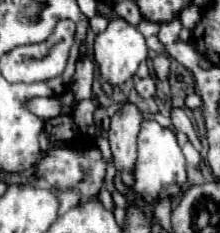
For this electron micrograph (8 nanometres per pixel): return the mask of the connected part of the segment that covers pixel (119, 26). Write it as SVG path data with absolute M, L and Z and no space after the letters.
M123 19L109 21L109 27L95 37L95 63L99 65L105 95L111 95L113 87L117 87L117 83L125 83L127 79L131 79L137 73L139 63L143 59L147 59L147 51L149 49L145 45L145 37L133 25L129 25Z

